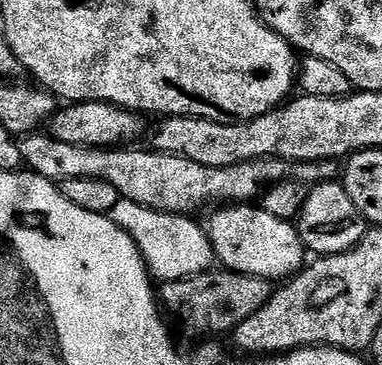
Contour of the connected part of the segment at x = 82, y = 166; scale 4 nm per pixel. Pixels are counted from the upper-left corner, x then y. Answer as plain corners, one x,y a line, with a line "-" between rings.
38,130
22,135
19,140
21,146
21,158
27,165
28,171
54,182
65,180
102,180
110,184
118,193
118,197
126,200
134,200
148,208
158,208
160,212
175,212
178,214
196,213
196,208
203,204
209,204
212,200
217,202
253,202
256,196
262,195
266,186
274,182
286,179
285,171
291,168
290,161
266,158
263,160
245,160
242,164
236,164
230,168
208,168
199,162
191,162
182,156
167,152
148,150
149,152
121,152
116,148
80,148
71,146
67,142
59,142
54,136

